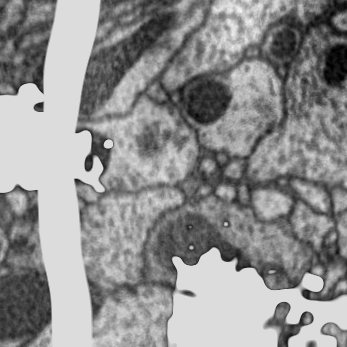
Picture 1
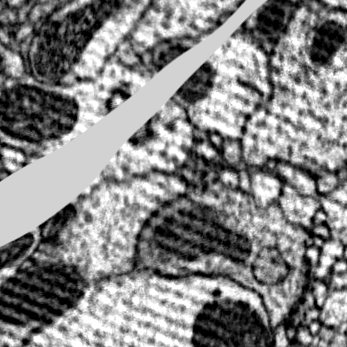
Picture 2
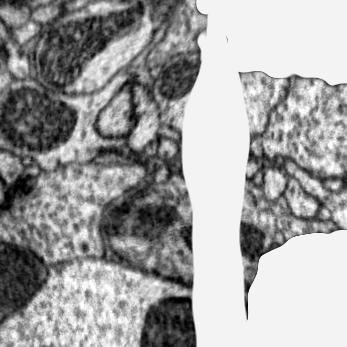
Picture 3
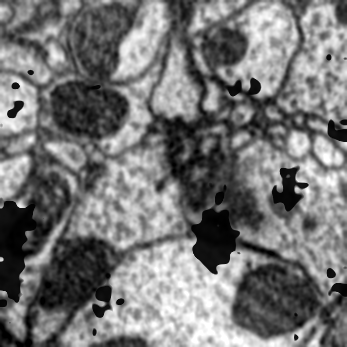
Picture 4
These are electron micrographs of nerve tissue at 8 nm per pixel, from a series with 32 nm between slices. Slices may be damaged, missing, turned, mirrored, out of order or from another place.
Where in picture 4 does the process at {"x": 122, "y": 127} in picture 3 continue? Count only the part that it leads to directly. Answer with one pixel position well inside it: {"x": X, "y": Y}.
{"x": 176, "y": 97}

